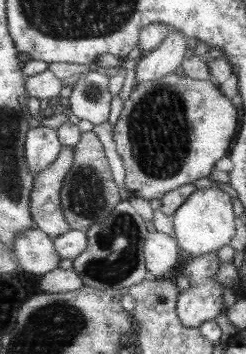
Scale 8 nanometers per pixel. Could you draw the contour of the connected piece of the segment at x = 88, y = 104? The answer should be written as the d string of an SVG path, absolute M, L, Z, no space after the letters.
M90 71L77 82L70 98L76 120L89 120L94 125L107 124L113 112L112 78L98 71Z

